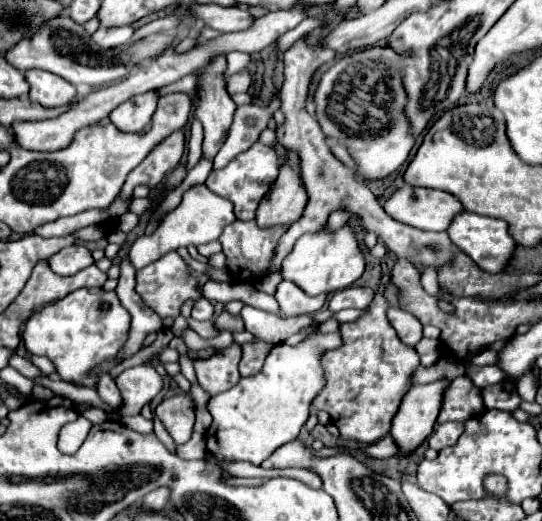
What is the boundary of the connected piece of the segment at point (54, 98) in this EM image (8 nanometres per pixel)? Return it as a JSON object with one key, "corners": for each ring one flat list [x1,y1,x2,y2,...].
{"corners":[[30,69,26,73,26,81,30,83,30,99,44,107,60,107,70,103,78,93,76,87,60,75,42,69]]}

